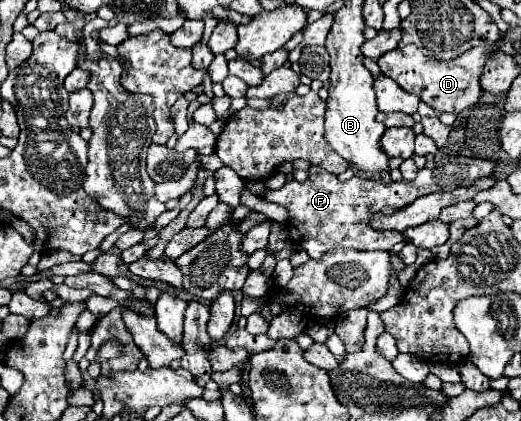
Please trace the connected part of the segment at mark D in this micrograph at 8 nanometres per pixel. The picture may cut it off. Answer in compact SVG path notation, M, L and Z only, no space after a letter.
M499 41L493 45L493 49L479 45L479 47L473 47L471 51L455 57L453 61L437 61L433 57L427 57L419 47L405 45L405 47L397 47L385 55L381 55L379 67L383 69L383 73L387 77L397 81L399 87L403 87L407 93L421 97L435 111L461 113L463 109L469 109L477 103L477 99L481 95L479 79L481 79L483 67L485 67L487 59L491 59L491 55L497 51L501 51Z

